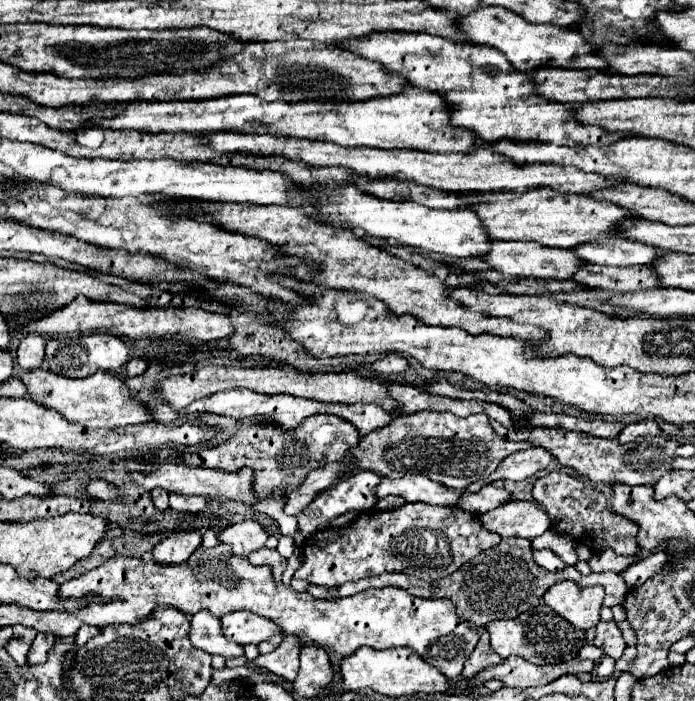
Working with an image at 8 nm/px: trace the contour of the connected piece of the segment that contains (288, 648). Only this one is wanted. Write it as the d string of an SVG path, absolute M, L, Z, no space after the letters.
M286 636L274 652L260 654L256 660L252 660L252 664L284 678L286 682L292 682L298 674L298 654L300 640L296 636Z

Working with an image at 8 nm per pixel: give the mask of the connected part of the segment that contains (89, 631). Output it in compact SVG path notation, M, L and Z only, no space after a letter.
M82 626L76 634L76 646L84 646L88 640L92 640L92 636L98 636L100 630L96 626Z

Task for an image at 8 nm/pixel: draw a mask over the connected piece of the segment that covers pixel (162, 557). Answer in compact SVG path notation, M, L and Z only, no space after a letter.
M176 530L154 546L154 560L158 564L182 564L200 544L200 530Z

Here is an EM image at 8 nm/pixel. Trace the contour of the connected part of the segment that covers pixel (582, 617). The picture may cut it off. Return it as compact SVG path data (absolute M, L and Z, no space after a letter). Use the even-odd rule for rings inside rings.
M570 580L554 584L544 594L544 604L550 606L556 614L566 618L572 626L588 630L598 624L600 608L604 600L604 588L580 588Z

